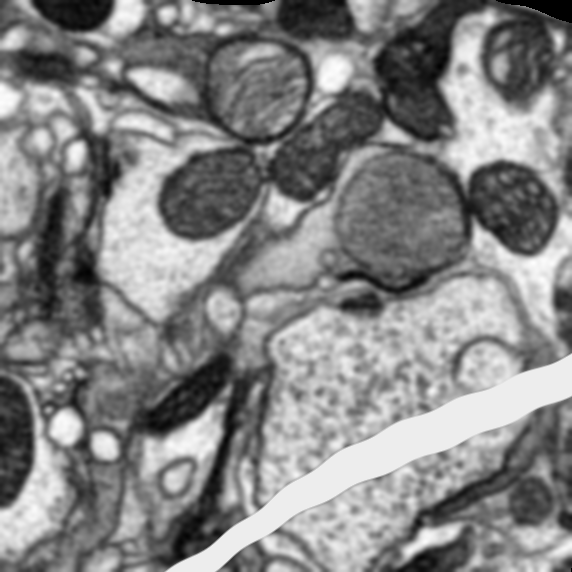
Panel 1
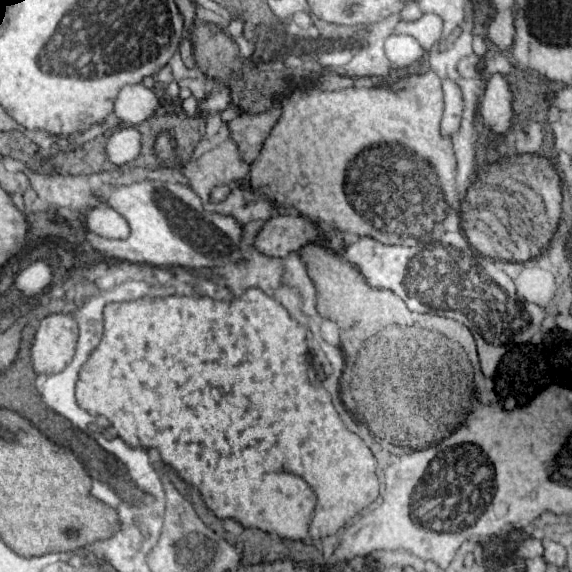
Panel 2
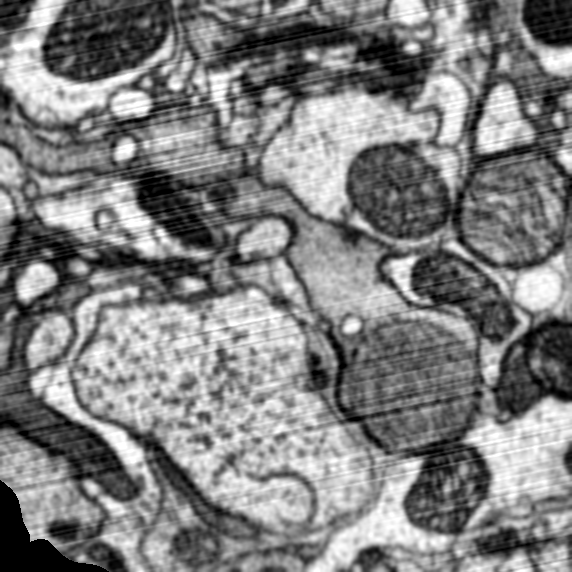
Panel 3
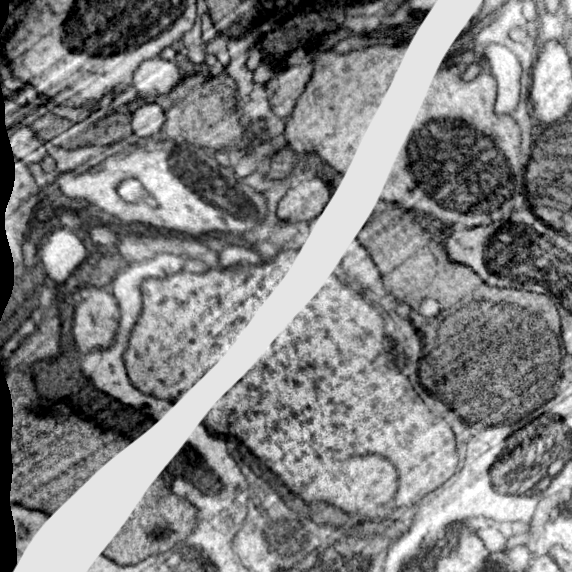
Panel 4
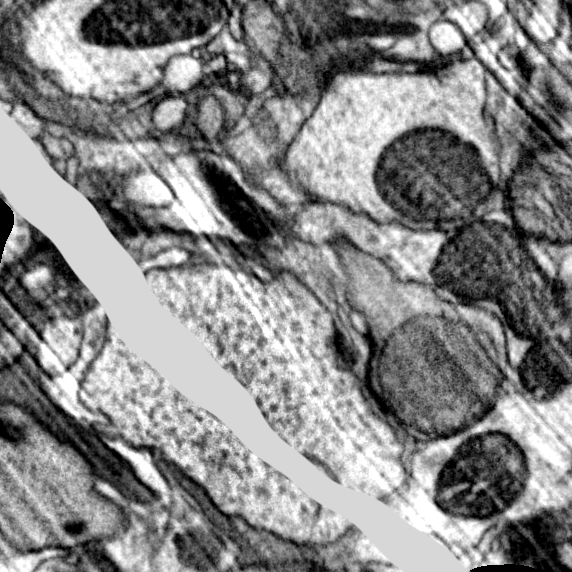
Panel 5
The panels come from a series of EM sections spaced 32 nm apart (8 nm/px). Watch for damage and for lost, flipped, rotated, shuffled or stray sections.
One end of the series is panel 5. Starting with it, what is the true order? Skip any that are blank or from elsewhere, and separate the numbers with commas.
5, 2, 1, 4, 3

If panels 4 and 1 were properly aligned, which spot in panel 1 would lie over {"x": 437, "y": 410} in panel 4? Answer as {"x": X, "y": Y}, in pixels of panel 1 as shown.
{"x": 434, "y": 283}

